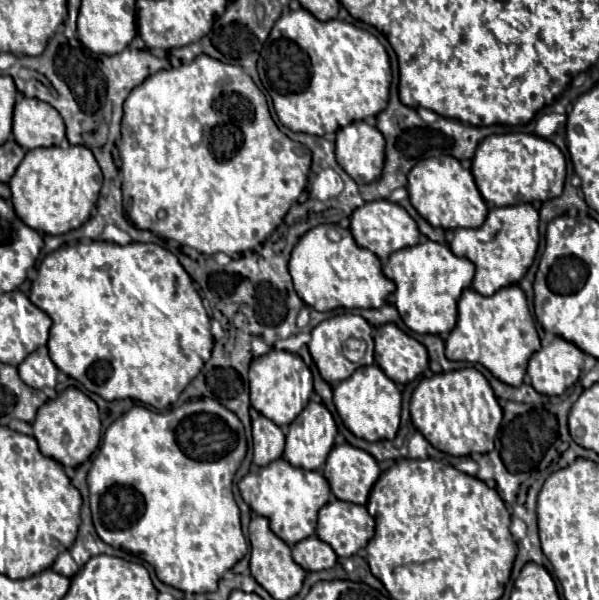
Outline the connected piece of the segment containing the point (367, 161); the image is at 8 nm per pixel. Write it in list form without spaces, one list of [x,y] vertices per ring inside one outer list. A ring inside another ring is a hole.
[[[365,121],[351,123],[337,131],[335,155],[355,183],[373,183],[383,171],[385,139],[377,127]]]

